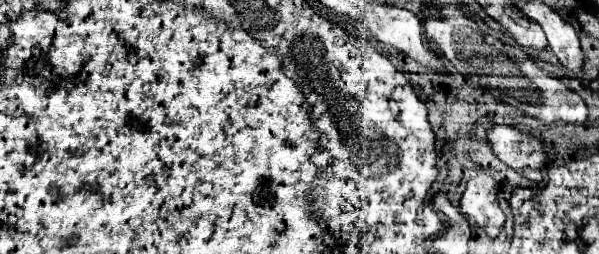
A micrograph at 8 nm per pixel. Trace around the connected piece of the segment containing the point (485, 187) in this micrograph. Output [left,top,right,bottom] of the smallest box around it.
[460,172,504,236]

